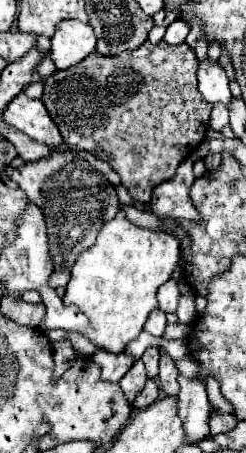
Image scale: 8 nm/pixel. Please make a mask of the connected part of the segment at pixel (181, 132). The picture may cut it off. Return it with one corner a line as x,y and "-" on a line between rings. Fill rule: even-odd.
145,42
137,50
117,56
93,52
79,64
67,70
55,70
51,76
39,80
43,84
41,100
69,148
87,150
109,162
133,200
149,204
153,188
175,174
181,160
189,154
189,148
197,148
209,128
209,112
213,106
201,100
197,90
197,66
199,60
187,44
169,46
165,42

